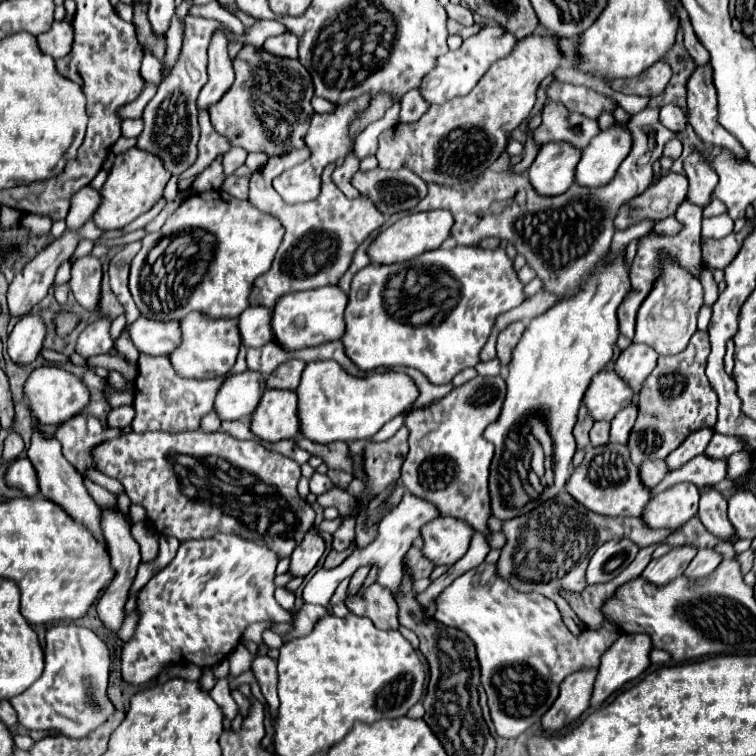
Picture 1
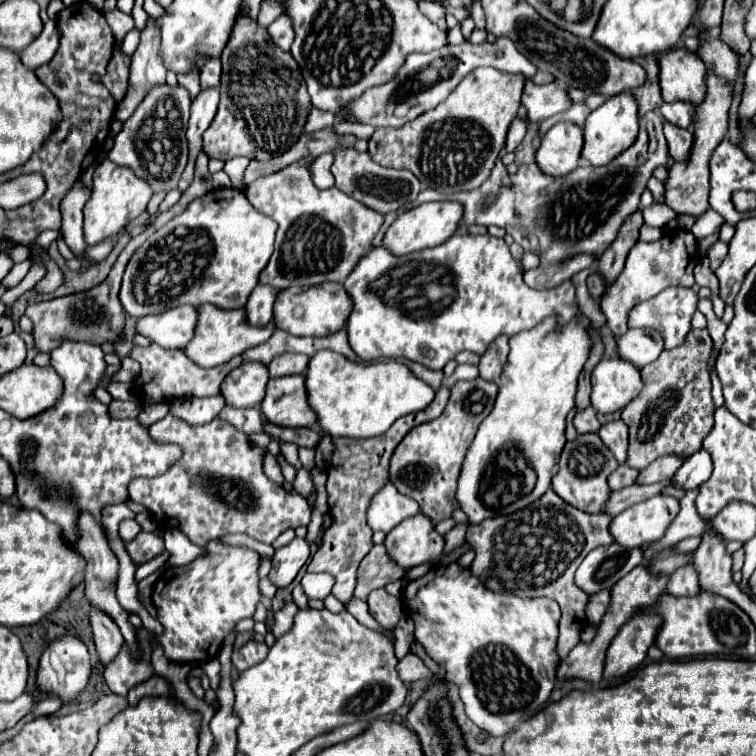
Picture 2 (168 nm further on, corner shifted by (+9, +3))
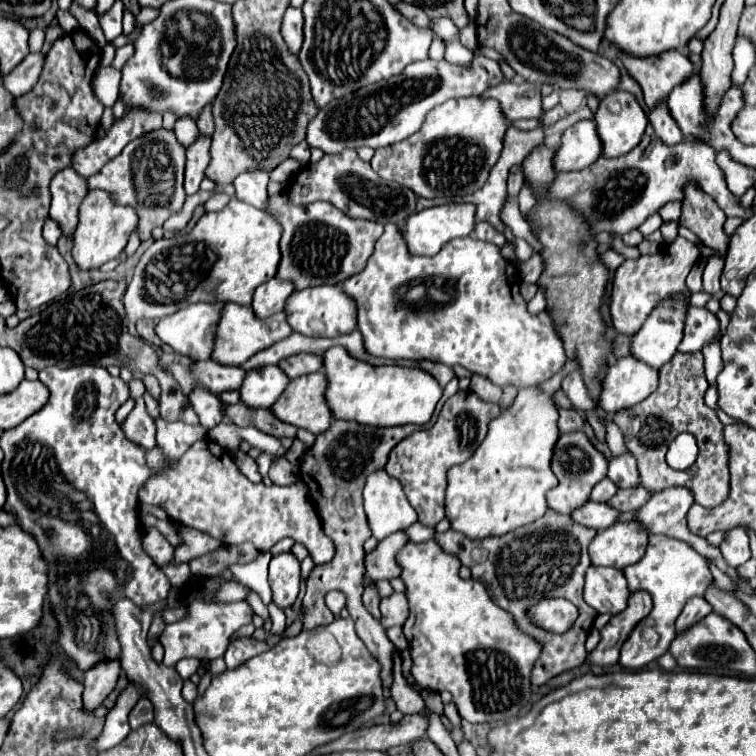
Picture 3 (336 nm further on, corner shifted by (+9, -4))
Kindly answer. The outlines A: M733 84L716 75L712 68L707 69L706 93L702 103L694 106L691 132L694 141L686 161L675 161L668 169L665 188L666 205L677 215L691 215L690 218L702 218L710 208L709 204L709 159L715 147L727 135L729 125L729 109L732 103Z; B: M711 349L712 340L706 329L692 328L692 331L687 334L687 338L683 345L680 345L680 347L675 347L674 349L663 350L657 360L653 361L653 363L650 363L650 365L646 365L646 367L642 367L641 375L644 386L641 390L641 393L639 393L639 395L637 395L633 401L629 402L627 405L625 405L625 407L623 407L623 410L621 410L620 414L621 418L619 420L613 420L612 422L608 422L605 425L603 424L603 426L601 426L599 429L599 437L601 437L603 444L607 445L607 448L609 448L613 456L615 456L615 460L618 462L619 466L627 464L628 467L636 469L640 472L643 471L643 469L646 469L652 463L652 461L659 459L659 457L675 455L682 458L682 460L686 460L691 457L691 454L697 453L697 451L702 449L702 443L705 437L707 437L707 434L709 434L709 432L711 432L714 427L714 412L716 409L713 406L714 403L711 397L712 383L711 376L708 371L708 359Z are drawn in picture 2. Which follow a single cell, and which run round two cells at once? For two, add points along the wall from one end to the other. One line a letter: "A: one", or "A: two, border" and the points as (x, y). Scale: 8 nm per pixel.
A: one
B: two, border (621, 418), (628, 432), (626, 463)

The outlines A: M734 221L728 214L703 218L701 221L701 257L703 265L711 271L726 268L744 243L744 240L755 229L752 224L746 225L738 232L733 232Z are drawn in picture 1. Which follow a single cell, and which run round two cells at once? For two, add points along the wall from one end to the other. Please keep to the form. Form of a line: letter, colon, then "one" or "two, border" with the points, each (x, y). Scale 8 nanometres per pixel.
A: two, border (732, 231), (721, 238), (701, 237)

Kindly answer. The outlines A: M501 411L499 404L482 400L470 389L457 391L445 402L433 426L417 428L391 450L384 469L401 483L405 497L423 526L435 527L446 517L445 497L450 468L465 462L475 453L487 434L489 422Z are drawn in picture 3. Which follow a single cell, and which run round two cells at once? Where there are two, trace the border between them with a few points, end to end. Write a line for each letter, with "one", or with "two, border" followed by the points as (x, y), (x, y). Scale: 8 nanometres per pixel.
A: one

